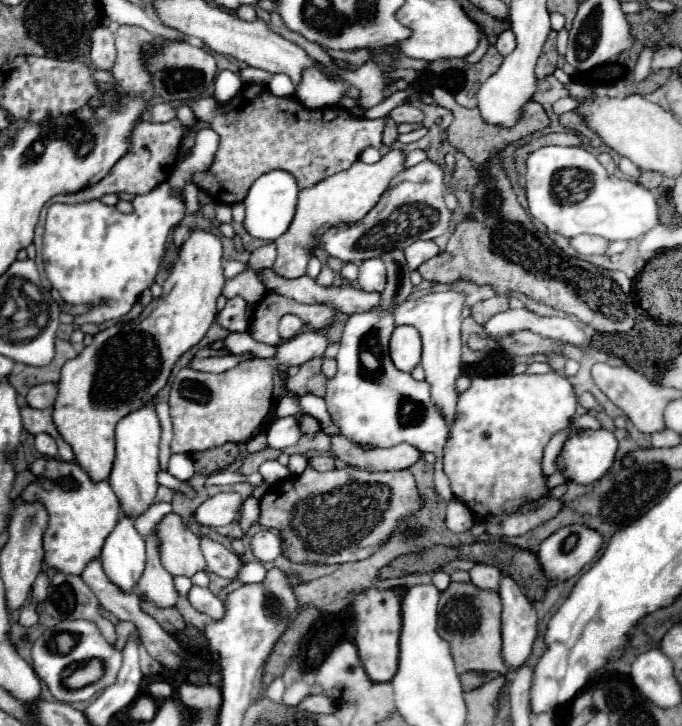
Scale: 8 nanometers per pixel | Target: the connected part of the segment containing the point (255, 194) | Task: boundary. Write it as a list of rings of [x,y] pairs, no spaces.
[[[271,170],[263,176],[259,176],[253,186],[249,188],[247,198],[243,200],[245,204],[245,230],[253,236],[253,238],[261,238],[261,240],[277,240],[291,224],[293,214],[295,214],[295,206],[297,206],[297,180],[295,176],[291,176],[291,172],[287,170]]]

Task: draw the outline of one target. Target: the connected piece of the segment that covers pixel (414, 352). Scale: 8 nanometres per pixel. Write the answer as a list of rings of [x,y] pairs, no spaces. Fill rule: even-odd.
[[[397,326],[391,336],[391,360],[401,372],[411,372],[421,362],[421,336],[413,326]]]

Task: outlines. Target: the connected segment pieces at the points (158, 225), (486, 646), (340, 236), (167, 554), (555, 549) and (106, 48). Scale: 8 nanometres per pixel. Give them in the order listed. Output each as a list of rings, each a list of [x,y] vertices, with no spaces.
[[[167,182],[159,184],[149,194],[135,196],[133,212],[129,214],[119,212],[115,206],[105,206],[99,200],[89,200],[83,204],[51,204],[47,212],[45,242],[43,242],[45,274],[65,304],[95,304],[95,308],[89,314],[73,316],[73,324],[77,326],[101,324],[125,316],[137,302],[139,294],[153,284],[161,258],[165,254],[167,236],[183,220],[183,216],[185,216],[185,202],[171,194]]]
[[[471,580],[451,582],[439,598],[437,632],[451,644],[451,656],[459,674],[469,670],[507,674],[507,664],[501,658],[501,598],[497,592],[475,588]]]
[[[425,160],[413,168],[407,168],[391,182],[389,190],[363,220],[337,224],[319,234],[319,248],[343,262],[359,262],[377,258],[383,252],[391,252],[395,248],[407,248],[415,240],[433,240],[445,234],[453,212],[445,206],[443,200],[443,178],[445,170],[433,160]]]
[[[167,514],[155,528],[159,540],[159,554],[163,568],[177,576],[193,576],[205,570],[205,558],[199,546],[199,538],[187,528],[187,524],[177,514]]]
[[[583,524],[563,526],[543,540],[537,556],[549,584],[573,578],[603,546],[603,536]]]
[[[97,24],[91,30],[91,50],[89,50],[89,56],[91,56],[95,68],[109,70],[113,66],[117,54],[115,54],[115,44],[113,44],[113,32],[107,26]]]

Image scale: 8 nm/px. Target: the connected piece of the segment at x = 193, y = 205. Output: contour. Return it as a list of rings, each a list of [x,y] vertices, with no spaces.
[[[187,184],[185,194],[187,194],[187,198],[185,198],[185,202],[187,202],[187,210],[189,210],[189,212],[197,212],[200,208],[198,188],[195,188],[193,184]]]

